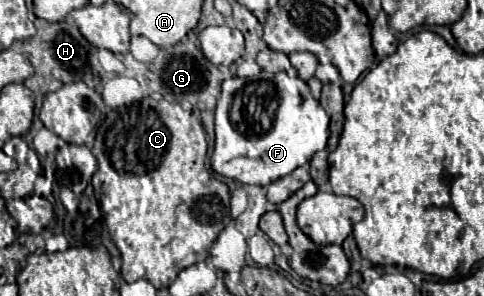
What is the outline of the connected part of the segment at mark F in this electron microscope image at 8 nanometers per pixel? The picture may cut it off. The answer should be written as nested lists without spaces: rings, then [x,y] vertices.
[[[266,73],[266,79],[272,79],[272,95],[276,95],[278,103],[272,125],[266,133],[256,131],[256,121],[252,115],[256,85],[240,77],[230,77],[222,83],[222,93],[215,108],[214,153],[210,157],[216,173],[240,183],[262,187],[292,173],[296,167],[306,165],[314,153],[326,147],[330,134],[330,117],[322,105],[314,101],[306,83],[302,83],[298,77],[290,79],[286,73]]]

